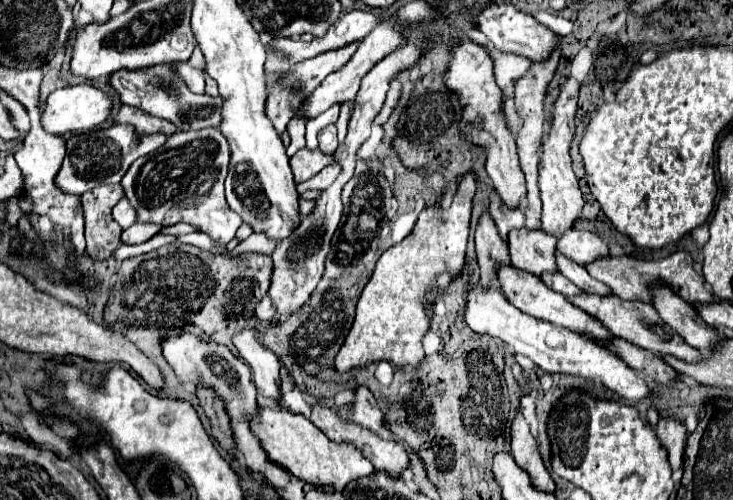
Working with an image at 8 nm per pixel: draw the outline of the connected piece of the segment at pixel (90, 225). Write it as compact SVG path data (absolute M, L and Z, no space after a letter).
M100 185L80 195L80 207L86 221L86 255L102 261L120 245L122 229L112 217L114 205L122 199L120 185Z

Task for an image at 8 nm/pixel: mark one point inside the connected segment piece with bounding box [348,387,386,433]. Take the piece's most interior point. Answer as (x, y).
(365, 412)

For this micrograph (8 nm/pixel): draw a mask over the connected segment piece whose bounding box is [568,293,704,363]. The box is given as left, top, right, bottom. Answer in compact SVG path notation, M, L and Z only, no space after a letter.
M582 293L578 297L568 297L570 303L578 305L582 311L590 313L592 317L596 317L598 321L602 321L602 325L606 329L610 329L610 333L614 333L616 337L622 337L624 341L630 341L632 345L638 345L646 351L652 353L660 353L660 355L672 355L680 361L686 363L698 363L704 361L702 353L690 345L686 345L682 341L682 337L678 337L678 333L674 333L674 329L670 329L660 317L658 311L652 305L646 305L642 301L622 301L616 295L610 297L602 297L602 295L592 295L592 293Z

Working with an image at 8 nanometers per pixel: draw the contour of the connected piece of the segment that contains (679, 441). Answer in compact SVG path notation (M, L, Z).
M660 417L660 423L656 427L656 435L658 435L662 447L668 451L670 469L672 471L682 469L684 447L686 447L686 429L684 429L684 425L674 417Z

